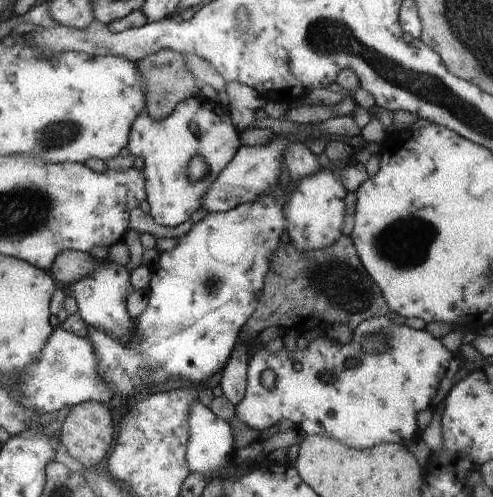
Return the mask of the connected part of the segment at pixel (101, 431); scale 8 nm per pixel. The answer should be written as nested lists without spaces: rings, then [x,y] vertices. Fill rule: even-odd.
[[[86,401],[72,407],[66,420],[59,430],[59,439],[62,441],[68,454],[84,468],[94,468],[100,464],[114,442],[114,422],[110,415],[109,406],[98,401]]]

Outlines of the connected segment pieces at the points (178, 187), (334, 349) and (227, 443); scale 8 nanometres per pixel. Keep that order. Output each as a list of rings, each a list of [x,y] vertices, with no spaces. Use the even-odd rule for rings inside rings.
[[[194,96],[178,104],[172,114],[160,122],[150,118],[147,108],[134,120],[127,147],[132,154],[144,160],[149,215],[159,225],[176,228],[190,220],[190,216],[202,206],[202,196],[207,194],[218,174],[234,158],[241,144],[230,118],[229,111],[219,102]],[[194,156],[202,156],[208,166],[208,174],[198,182],[188,179],[188,162]]]
[[[374,317],[365,320],[354,328],[350,344],[336,344],[324,335],[312,340],[304,350],[297,348],[294,352],[288,352],[284,347],[276,354],[272,354],[267,348],[256,352],[251,356],[251,362],[248,364],[248,385],[244,398],[235,405],[235,415],[246,426],[259,431],[271,428],[280,420],[290,420],[294,423],[294,427],[305,435],[322,436],[322,434],[328,434],[330,438],[342,440],[344,444],[350,444],[354,448],[372,448],[374,444],[380,444],[380,442],[404,444],[418,430],[417,413],[432,410],[432,408],[436,409],[438,404],[446,398],[450,388],[456,383],[454,376],[458,370],[460,370],[458,356],[450,354],[448,344],[446,342],[442,344],[440,338],[432,336],[425,328],[416,330],[405,323],[396,324],[388,317]],[[380,332],[388,338],[390,350],[386,350],[382,354],[362,352],[364,336],[370,336],[370,334],[374,336]],[[392,356],[396,356],[396,358],[400,356],[400,362],[388,362]],[[376,358],[378,360],[384,358],[384,362],[376,364]],[[295,362],[301,362],[302,370],[296,371],[292,368]],[[267,369],[276,374],[276,386],[272,390],[264,388],[260,379],[262,372]],[[324,372],[332,374],[332,382],[324,382],[320,378],[320,374],[324,374]]]
[[[199,399],[190,404],[190,438],[188,438],[188,452],[186,452],[186,462],[190,472],[202,474],[206,480],[212,480],[220,474],[220,468],[224,462],[232,456],[234,450],[233,434],[229,422],[218,418],[214,412],[206,408]]]

